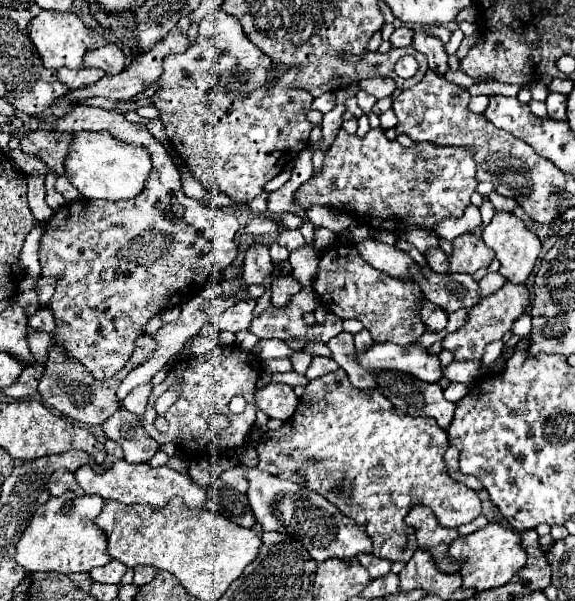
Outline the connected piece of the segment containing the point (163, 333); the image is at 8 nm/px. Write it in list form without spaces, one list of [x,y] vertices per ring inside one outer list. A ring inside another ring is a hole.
[[[195,296],[189,302],[185,302],[181,306],[181,316],[175,322],[169,322],[165,326],[161,326],[155,342],[155,354],[141,366],[137,366],[135,370],[129,372],[129,376],[121,382],[117,394],[119,400],[123,400],[133,388],[149,384],[151,378],[155,376],[155,372],[159,368],[163,368],[165,364],[169,364],[169,360],[183,350],[185,342],[193,336],[199,334],[199,330],[203,328],[203,324],[207,322],[207,314],[205,314],[205,306],[203,306],[203,298]]]

